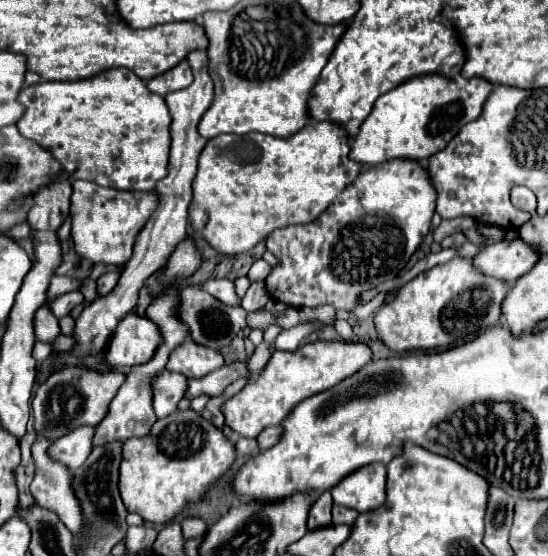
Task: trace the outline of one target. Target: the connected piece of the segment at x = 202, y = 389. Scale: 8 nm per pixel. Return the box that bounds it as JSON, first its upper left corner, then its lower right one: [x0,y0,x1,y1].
[185,363,247,399]

